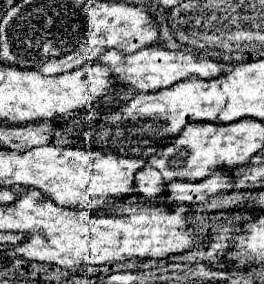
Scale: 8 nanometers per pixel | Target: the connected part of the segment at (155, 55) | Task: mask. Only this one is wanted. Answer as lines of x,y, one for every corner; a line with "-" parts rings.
155,45
139,49
129,55
123,55
119,51
105,51
97,59
97,63
107,67
111,71
111,75
119,81
121,87
129,87
133,91
167,89
167,87
173,87
175,83
179,83
181,79
187,79
189,75
197,75
201,79
215,79
217,75
223,75
231,69
231,65
217,63
217,61
209,59
207,55
195,55
195,53
185,53
185,51
167,51
167,49
159,49

